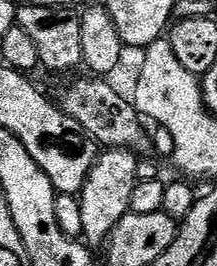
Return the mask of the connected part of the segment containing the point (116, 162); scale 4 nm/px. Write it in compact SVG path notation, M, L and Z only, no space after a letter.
M108 149L96 156L93 167L78 194L83 228L82 240L88 246L102 246L110 237L113 227L117 227L123 216L131 212L131 200L137 184L135 172L139 162L140 158L130 149Z

